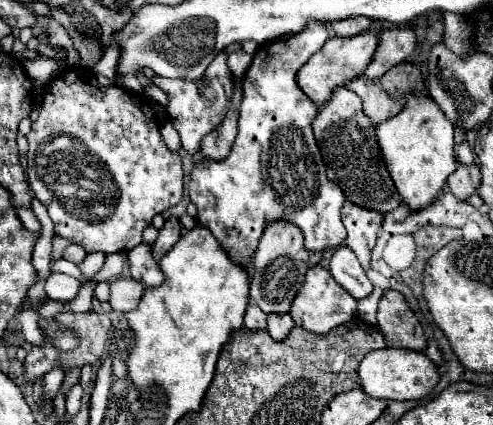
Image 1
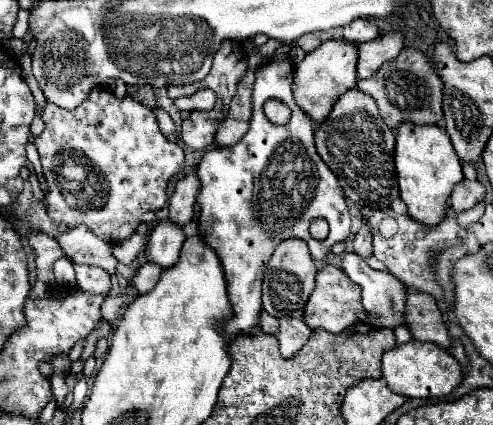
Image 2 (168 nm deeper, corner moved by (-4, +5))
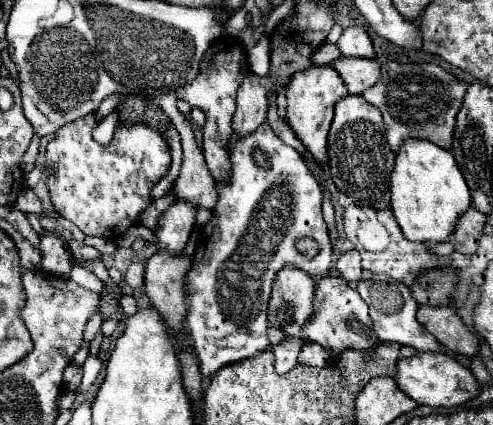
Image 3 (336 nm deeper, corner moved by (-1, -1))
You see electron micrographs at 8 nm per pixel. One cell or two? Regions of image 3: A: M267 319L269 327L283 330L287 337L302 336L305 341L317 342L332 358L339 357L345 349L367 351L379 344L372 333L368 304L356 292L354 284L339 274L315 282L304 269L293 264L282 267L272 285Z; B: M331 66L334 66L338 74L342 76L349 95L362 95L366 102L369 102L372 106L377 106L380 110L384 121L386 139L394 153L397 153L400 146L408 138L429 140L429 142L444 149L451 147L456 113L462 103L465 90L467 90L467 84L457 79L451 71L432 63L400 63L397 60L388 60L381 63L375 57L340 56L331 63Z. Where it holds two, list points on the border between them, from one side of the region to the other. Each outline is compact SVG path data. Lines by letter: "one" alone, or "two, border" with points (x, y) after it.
A: two, border (316, 282), (314, 284), (310, 316), (301, 326), (300, 333), (302, 335)
B: two, border (381, 63), (379, 78), (360, 94)

